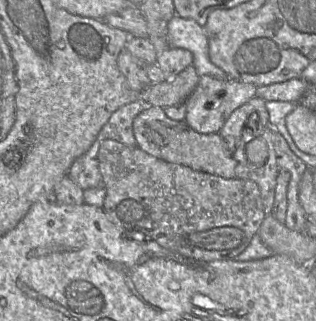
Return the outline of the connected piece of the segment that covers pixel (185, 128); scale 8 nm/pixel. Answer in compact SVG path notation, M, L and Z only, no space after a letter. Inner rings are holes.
M147 105L147 108L134 118L133 132L138 147L156 158L225 179L236 178L237 163L219 133L198 133L186 121L170 119L162 107Z

